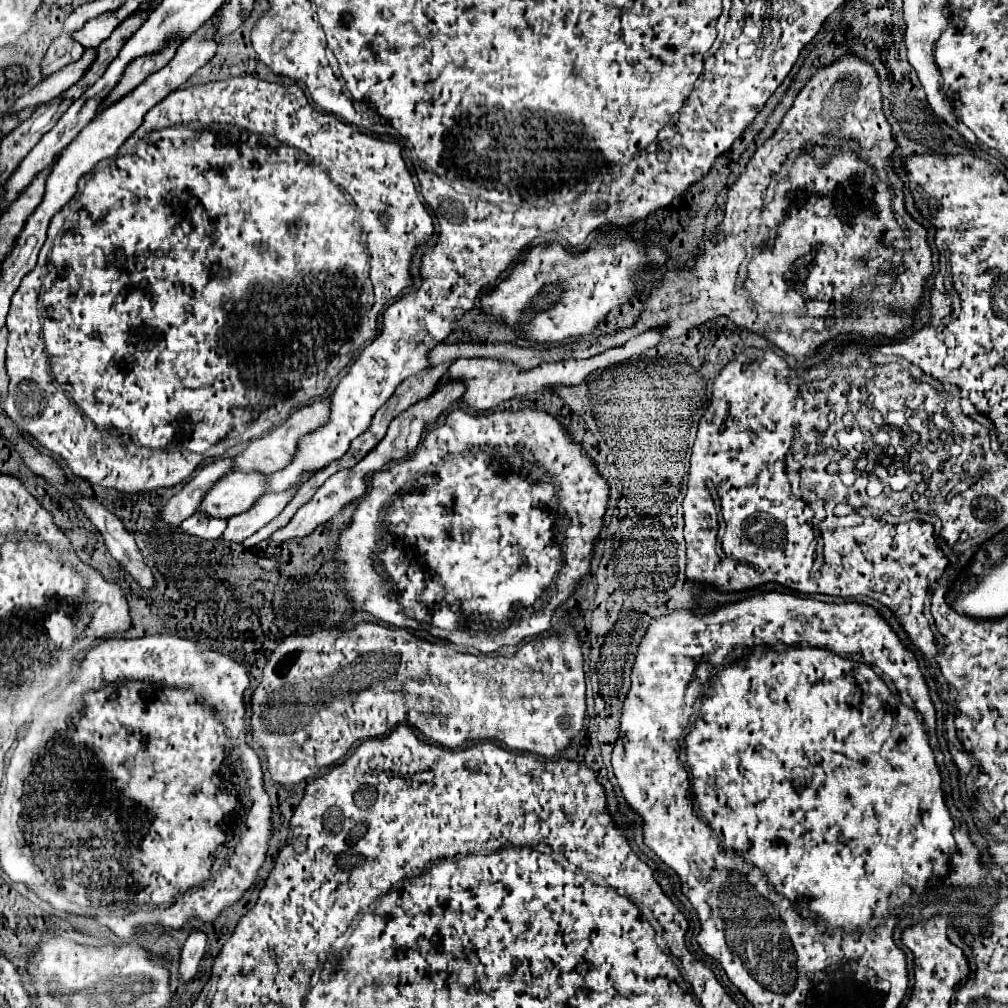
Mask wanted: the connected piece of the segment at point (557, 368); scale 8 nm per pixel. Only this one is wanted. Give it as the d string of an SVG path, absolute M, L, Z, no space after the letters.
M650 329L638 337L632 337L628 339L626 345L622 347L614 347L614 349L606 349L604 353L596 355L596 357L590 357L590 359L582 359L582 361L576 361L576 359L568 359L568 361L556 361L556 363L540 363L538 367L534 369L528 369L528 371L522 371L518 369L512 361L498 361L498 359L484 359L484 357L476 357L476 359L458 359L452 363L452 367L448 369L448 373L440 379L438 385L444 385L444 381L450 381L450 379L462 379L466 383L466 393L464 393L464 401L474 407L474 409L494 409L498 407L502 401L508 401L516 395L526 395L526 393L534 393L534 391L540 391L544 387L550 387L550 385L556 385L556 383L564 383L564 385L578 385L588 373L596 371L596 369L604 369L604 367L610 367L614 363L620 363L620 361L626 361L634 355L640 355L642 351L654 347L658 341L662 339L662 333L656 331L656 329Z

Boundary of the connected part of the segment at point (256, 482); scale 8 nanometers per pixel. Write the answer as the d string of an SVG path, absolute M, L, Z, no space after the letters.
M238 471L224 475L206 491L198 513L216 519L230 519L244 513L260 497L260 479L264 475L242 475Z

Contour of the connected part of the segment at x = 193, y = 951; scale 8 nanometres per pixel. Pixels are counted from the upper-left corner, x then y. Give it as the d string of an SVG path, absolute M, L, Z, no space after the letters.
M200 931L190 933L190 937L180 953L180 981L182 983L188 983L194 979L198 963L204 955L204 947L206 947L206 935Z

